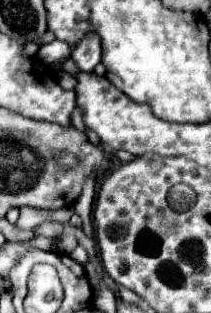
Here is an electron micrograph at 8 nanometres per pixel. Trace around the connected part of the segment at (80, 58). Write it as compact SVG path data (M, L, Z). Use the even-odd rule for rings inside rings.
M88 32L72 50L72 58L82 72L92 72L102 58L102 42L96 32Z

